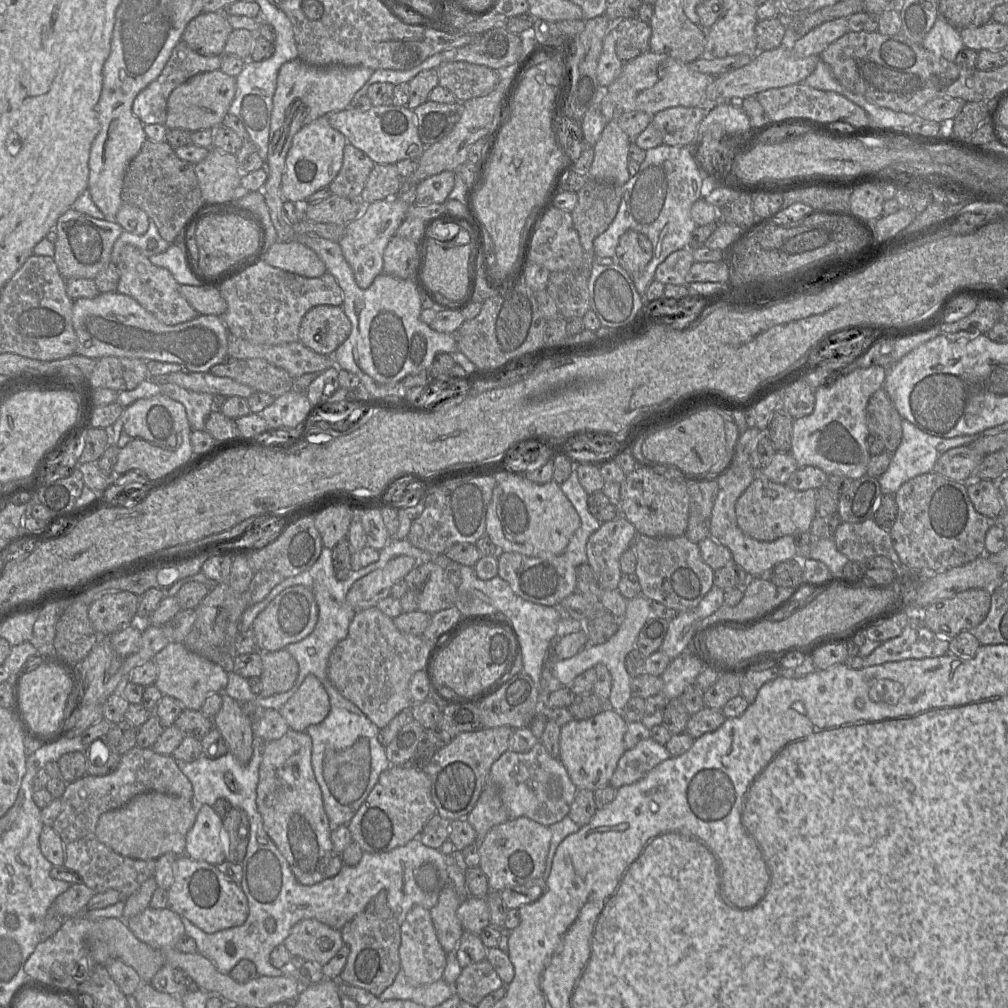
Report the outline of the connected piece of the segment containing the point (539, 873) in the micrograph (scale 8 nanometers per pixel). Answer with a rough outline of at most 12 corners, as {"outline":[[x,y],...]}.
{"outline":[[521,816],[479,844],[489,891],[541,878],[552,833]]}

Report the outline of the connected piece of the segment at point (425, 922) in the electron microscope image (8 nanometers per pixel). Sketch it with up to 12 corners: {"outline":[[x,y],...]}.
{"outline":[[414,906],[400,926],[408,983],[443,979],[447,954],[430,911]]}

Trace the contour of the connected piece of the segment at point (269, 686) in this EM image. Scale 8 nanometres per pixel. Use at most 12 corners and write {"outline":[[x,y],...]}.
{"outline":[[285,649],[262,652],[262,688],[270,697],[290,690],[299,673]]}

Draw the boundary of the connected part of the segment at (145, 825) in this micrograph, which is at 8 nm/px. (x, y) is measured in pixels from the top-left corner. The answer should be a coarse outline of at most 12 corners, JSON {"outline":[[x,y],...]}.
{"outline":[[155,791],[103,813],[97,839],[133,859],[185,854],[194,800]]}

